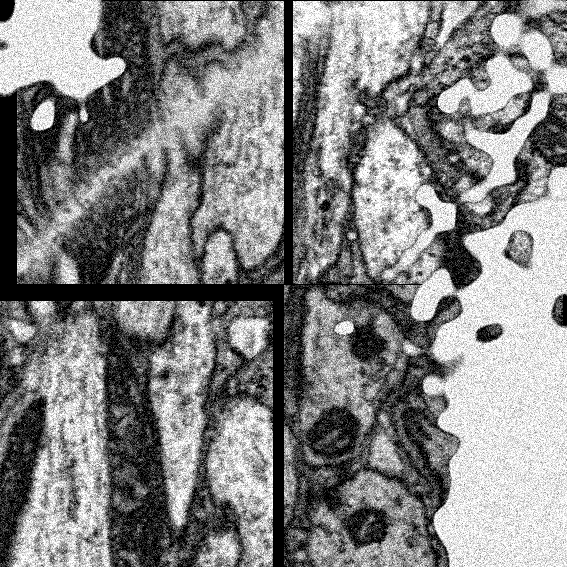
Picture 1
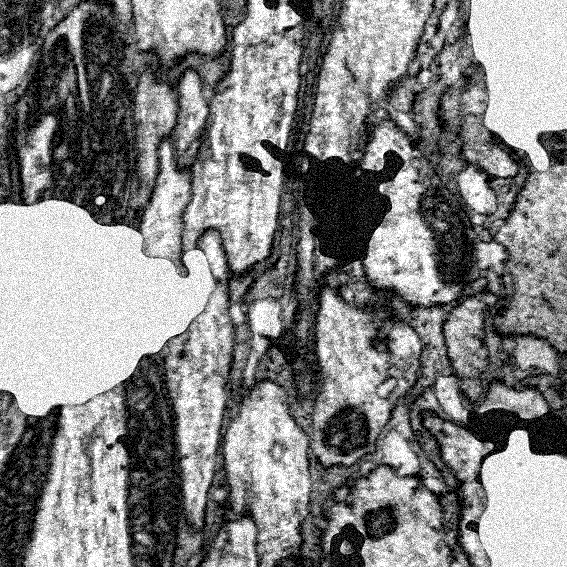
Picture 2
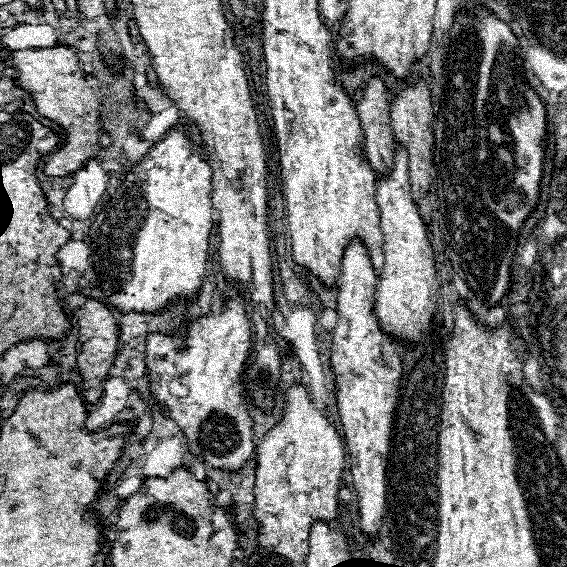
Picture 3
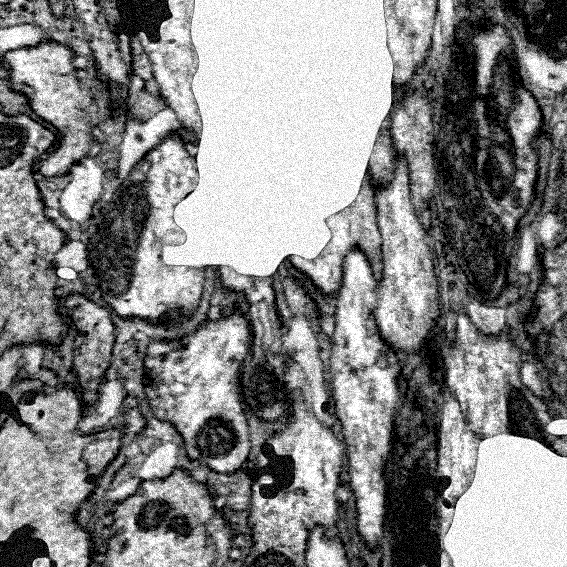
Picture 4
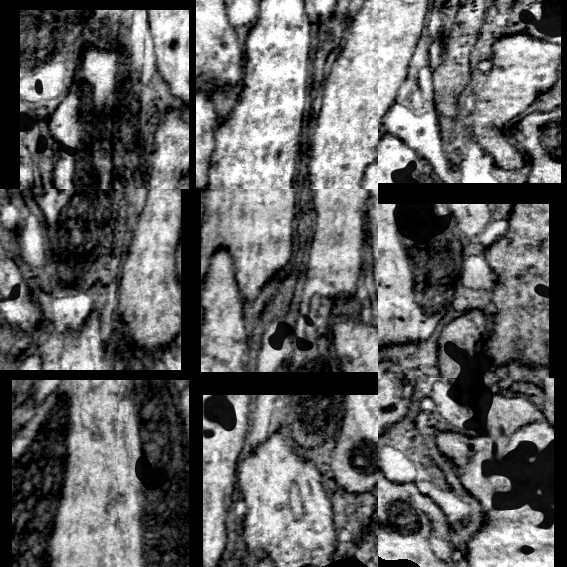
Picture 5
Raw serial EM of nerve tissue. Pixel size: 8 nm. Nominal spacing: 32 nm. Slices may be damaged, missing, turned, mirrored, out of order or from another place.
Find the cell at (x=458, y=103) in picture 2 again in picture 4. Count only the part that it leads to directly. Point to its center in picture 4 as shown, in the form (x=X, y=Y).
(x=43, y=73)

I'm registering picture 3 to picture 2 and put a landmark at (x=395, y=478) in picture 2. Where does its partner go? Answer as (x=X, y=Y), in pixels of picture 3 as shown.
(x=171, y=478)

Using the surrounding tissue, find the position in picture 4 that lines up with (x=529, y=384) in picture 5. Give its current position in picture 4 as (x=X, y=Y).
(x=23, y=384)

